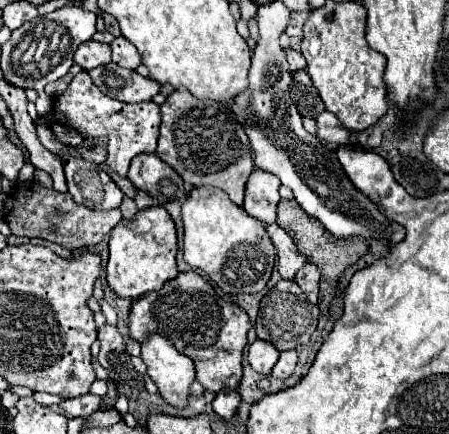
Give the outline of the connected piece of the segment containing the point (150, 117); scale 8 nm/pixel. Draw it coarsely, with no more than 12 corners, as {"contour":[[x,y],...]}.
{"contour":[[80,71],[54,109],[84,137],[108,137],[106,165],[126,177],[154,153],[160,107],[106,97]]}

